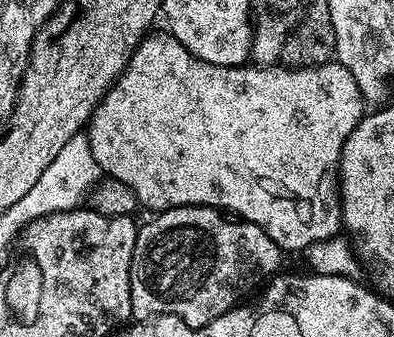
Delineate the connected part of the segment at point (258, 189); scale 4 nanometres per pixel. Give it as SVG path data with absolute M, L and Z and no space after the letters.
M171 32L156 33L149 33L140 39L140 45L133 52L128 66L97 104L87 124L88 147L101 171L109 178L122 180L122 184L134 192L137 203L141 207L149 206L152 212L173 210L176 206L215 206L221 212L258 224L258 228L262 228L262 232L266 232L266 236L270 236L270 240L274 240L274 244L278 244L284 252L303 252L310 244L337 237L342 230L338 193L340 153L350 132L354 132L366 113L366 103L358 92L358 84L354 84L354 76L350 76L343 64L335 60L310 68L292 68L283 64L215 66L194 57Z

